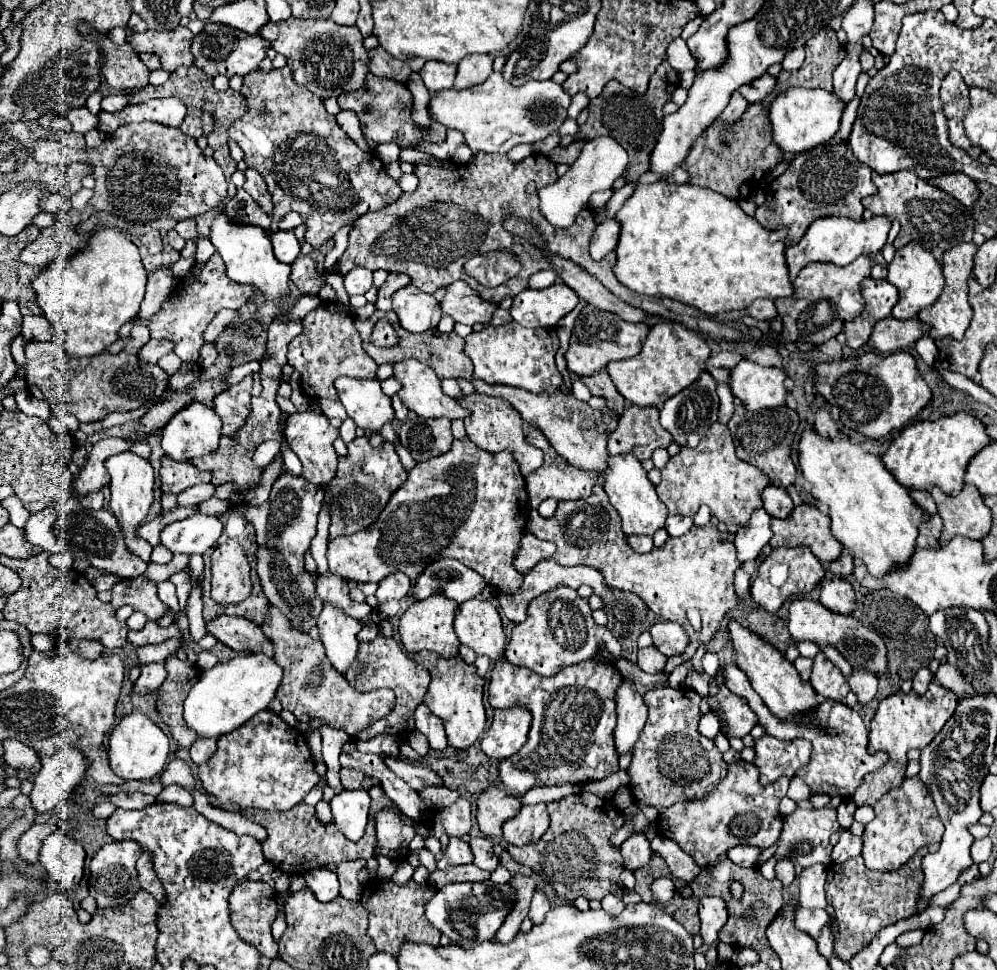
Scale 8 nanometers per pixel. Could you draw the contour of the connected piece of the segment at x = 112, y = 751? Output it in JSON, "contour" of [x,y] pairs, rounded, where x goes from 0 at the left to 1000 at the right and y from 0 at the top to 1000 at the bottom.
{"contour":[[[131,735],[121,741],[121,745],[111,754],[109,760],[109,791],[115,799],[123,801],[125,805],[151,805],[155,803],[168,785],[170,776],[170,762],[168,758],[143,735]]]}

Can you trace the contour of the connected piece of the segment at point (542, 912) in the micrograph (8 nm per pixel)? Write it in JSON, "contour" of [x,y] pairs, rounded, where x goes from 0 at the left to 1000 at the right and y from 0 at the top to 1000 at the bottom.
{"contour":[[[539,916],[539,919],[535,921],[533,937],[531,937],[531,945],[533,945],[533,949],[535,949],[535,952],[543,952],[543,947],[549,943],[551,937],[553,937],[553,935],[551,935],[551,929],[549,929],[547,921],[545,921],[543,916]]]}

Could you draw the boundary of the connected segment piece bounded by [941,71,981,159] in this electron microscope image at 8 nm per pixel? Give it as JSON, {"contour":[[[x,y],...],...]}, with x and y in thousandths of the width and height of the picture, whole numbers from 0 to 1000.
{"contour":[[[954,73],[950,81],[944,88],[944,104],[946,114],[952,129],[952,143],[958,152],[968,154],[976,164],[982,164],[984,154],[972,147],[968,135],[966,135],[966,121],[968,114],[972,114],[972,90],[966,86],[964,77],[960,73]]]}

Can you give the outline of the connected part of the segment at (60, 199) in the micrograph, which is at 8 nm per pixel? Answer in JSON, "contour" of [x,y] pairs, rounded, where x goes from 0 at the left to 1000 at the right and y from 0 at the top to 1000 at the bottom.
{"contour":[[[49,199],[49,201],[45,201],[45,203],[41,205],[39,211],[41,211],[41,215],[47,218],[47,220],[57,220],[57,218],[61,218],[63,213],[69,211],[69,205],[63,203],[61,199]]]}

